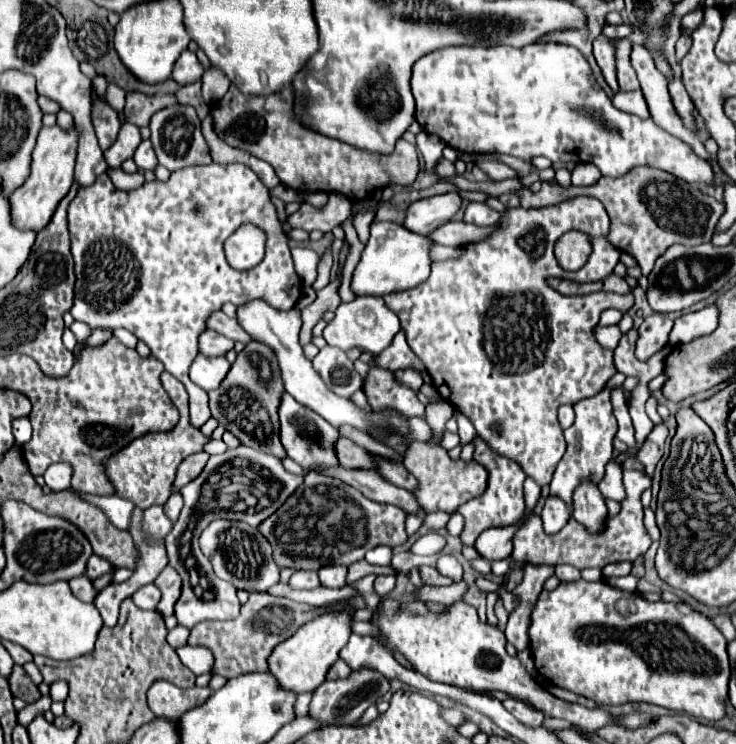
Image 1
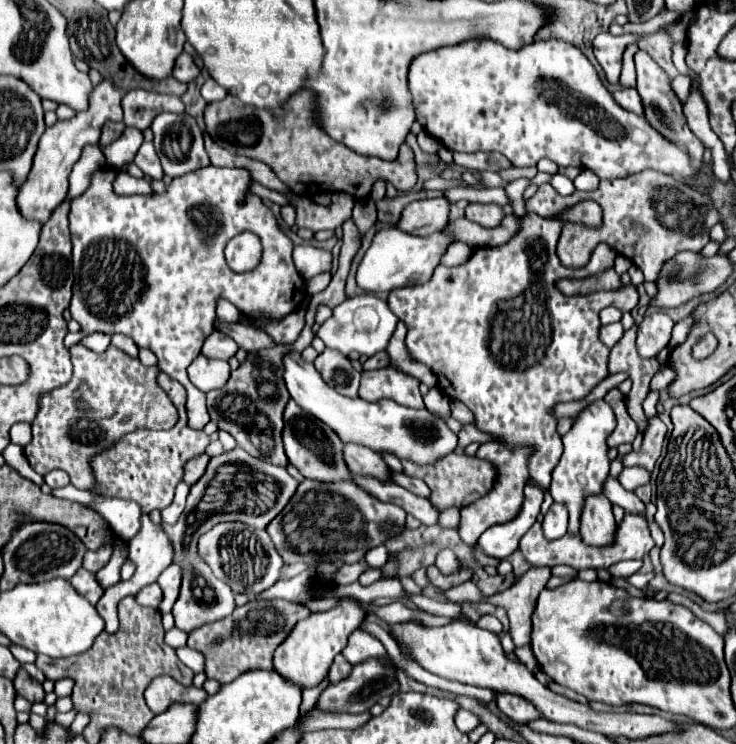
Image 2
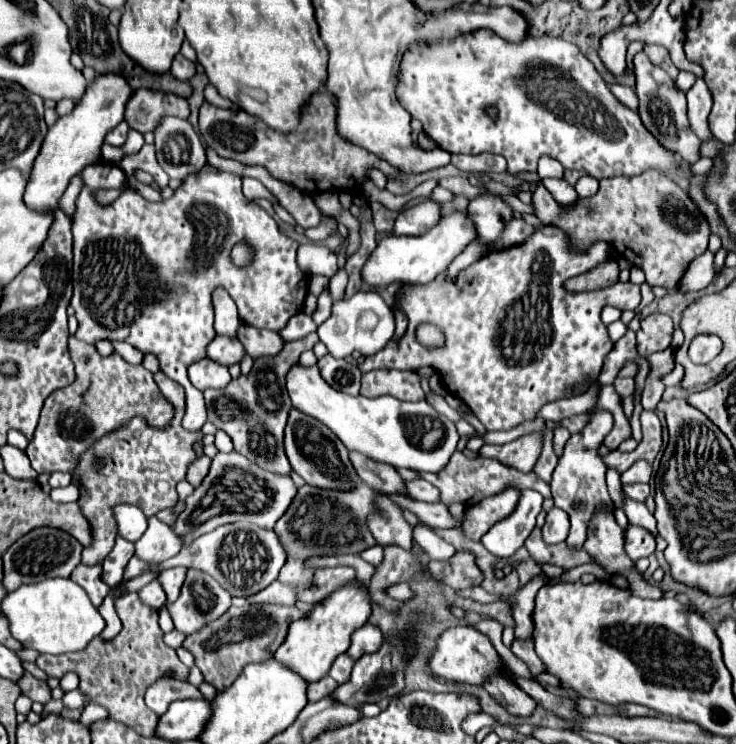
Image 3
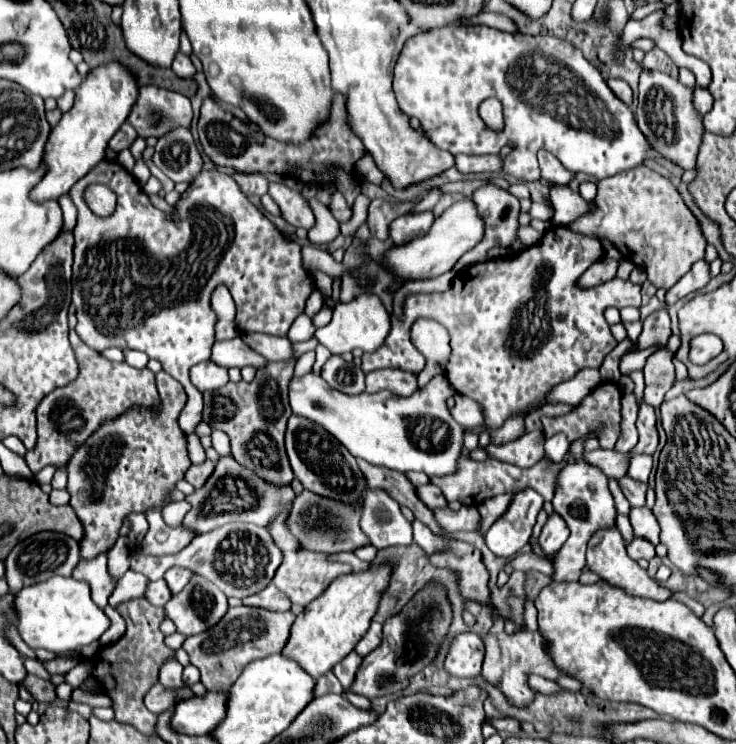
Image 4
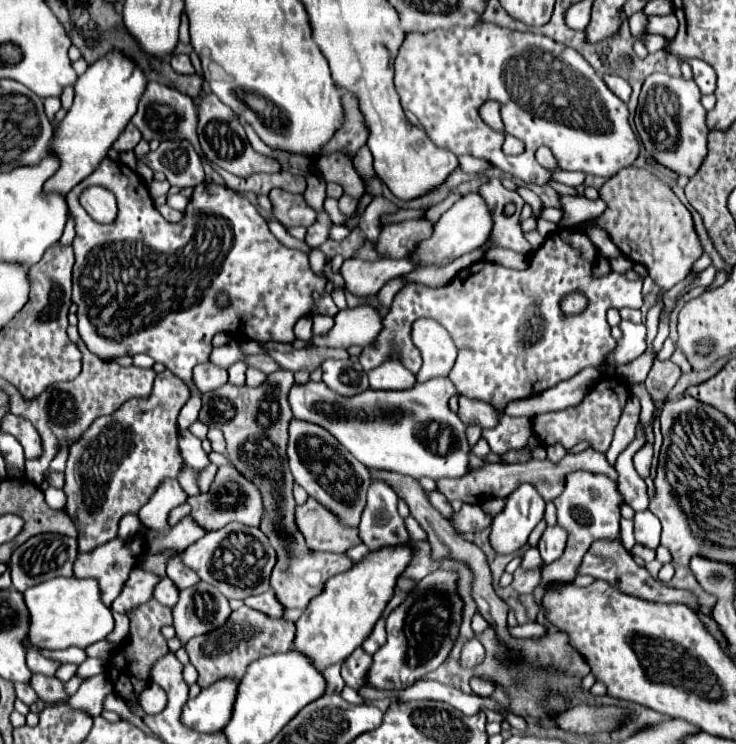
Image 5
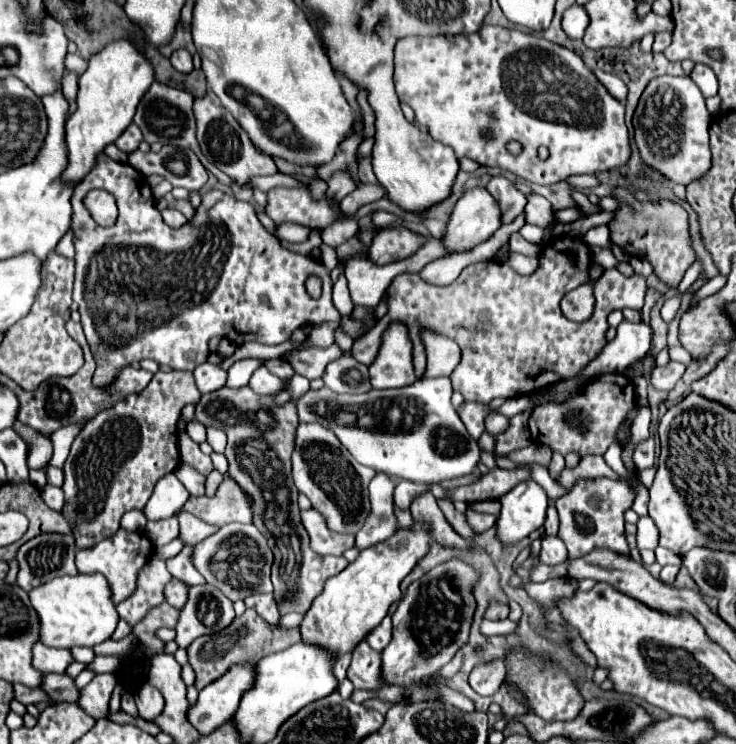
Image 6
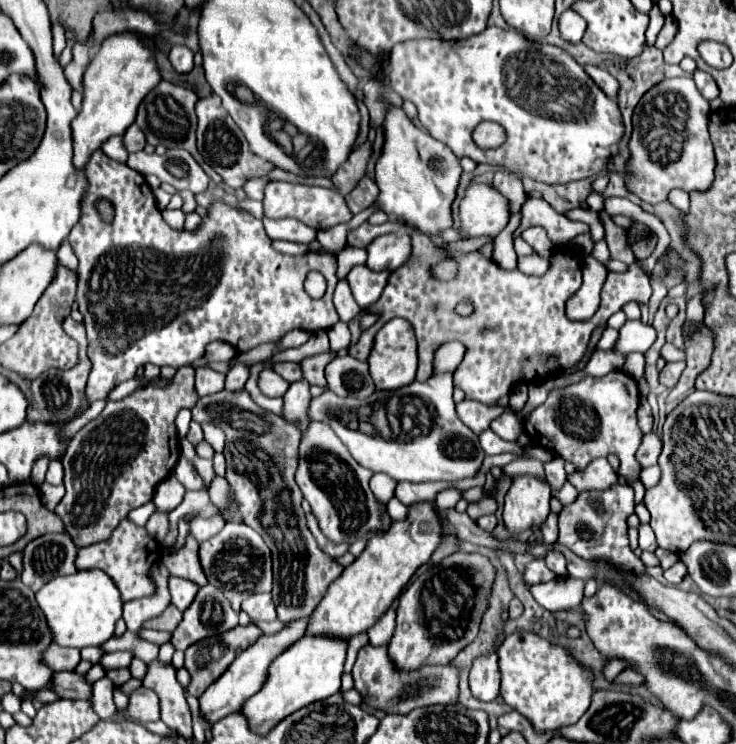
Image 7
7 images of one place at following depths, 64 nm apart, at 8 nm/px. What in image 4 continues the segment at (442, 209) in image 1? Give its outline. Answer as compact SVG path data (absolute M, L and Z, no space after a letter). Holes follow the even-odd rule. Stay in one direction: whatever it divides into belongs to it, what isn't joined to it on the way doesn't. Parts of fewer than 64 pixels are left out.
M432 212L400 216L400 218L396 218L394 222L390 222L390 228L388 228L390 240L394 242L394 246L408 244L410 240L414 240L414 238L418 238L418 236L424 236L424 234L430 230L432 222L434 222Z

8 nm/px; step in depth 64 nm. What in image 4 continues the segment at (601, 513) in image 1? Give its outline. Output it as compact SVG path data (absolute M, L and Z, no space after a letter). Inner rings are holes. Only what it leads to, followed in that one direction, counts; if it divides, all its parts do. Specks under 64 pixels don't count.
M608 528L608 530L600 530L592 536L592 540L588 542L588 552L586 552L586 566L588 570L592 570L594 574L598 574L602 580L606 580L608 584L622 588L624 592L632 594L632 596L642 596L642 598L650 598L650 600L668 600L672 598L672 590L664 588L658 580L650 578L648 572L644 568L640 568L628 554L624 548L624 540L618 532L618 528Z

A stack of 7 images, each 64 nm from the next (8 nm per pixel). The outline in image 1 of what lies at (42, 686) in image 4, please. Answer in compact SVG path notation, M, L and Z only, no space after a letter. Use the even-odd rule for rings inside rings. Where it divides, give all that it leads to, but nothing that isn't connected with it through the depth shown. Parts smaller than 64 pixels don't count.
M14 666L12 674L10 674L10 690L16 698L22 698L26 702L36 702L40 698L38 686L28 678L28 674L24 672L22 666Z

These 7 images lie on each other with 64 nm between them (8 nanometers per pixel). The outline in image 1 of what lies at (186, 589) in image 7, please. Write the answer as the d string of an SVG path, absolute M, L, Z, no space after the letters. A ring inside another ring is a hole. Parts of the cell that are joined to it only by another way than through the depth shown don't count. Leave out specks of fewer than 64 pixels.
M148 584L148 586L142 586L138 592L134 592L132 596L134 604L138 608L144 608L144 610L154 610L156 604L160 602L160 590L156 584Z

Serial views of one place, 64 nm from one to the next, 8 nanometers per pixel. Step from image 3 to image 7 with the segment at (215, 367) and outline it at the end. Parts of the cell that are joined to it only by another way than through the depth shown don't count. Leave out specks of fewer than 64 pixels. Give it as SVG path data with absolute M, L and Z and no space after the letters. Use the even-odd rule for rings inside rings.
M206 366L196 368L196 392L200 396L216 394L220 390L224 390L224 374L222 372L214 372Z

